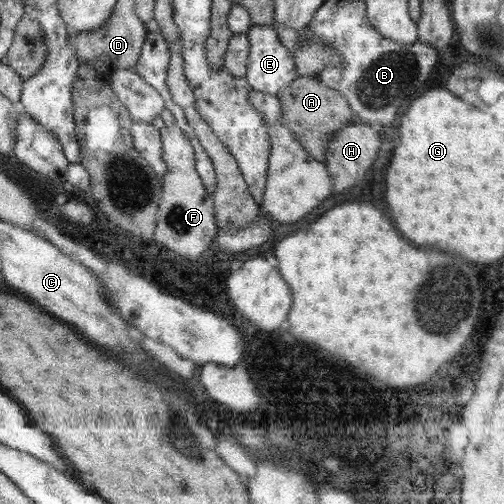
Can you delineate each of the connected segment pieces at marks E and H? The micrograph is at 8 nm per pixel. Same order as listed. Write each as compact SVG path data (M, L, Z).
M251 24L245 32L249 41L247 74L244 75L252 90L276 95L298 77L291 52L281 44L273 26Z
M354 121L345 128L334 131L329 138L323 141L322 149L325 154L323 164L333 192L341 192L341 190L357 184L365 176L367 168L373 164L373 160L377 158L377 152L379 152L381 142L379 142L377 134L377 127Z

